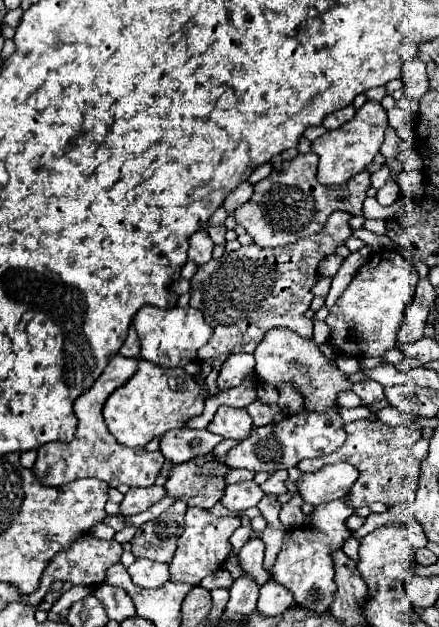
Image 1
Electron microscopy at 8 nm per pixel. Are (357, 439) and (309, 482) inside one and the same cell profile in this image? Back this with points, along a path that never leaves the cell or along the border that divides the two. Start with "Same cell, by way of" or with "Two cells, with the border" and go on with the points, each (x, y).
Two cells, with the border (303, 473), (315, 473), (326, 467), (326, 465), (330, 466), (334, 463), (344, 462), (353, 465), (358, 470), (359, 475)

